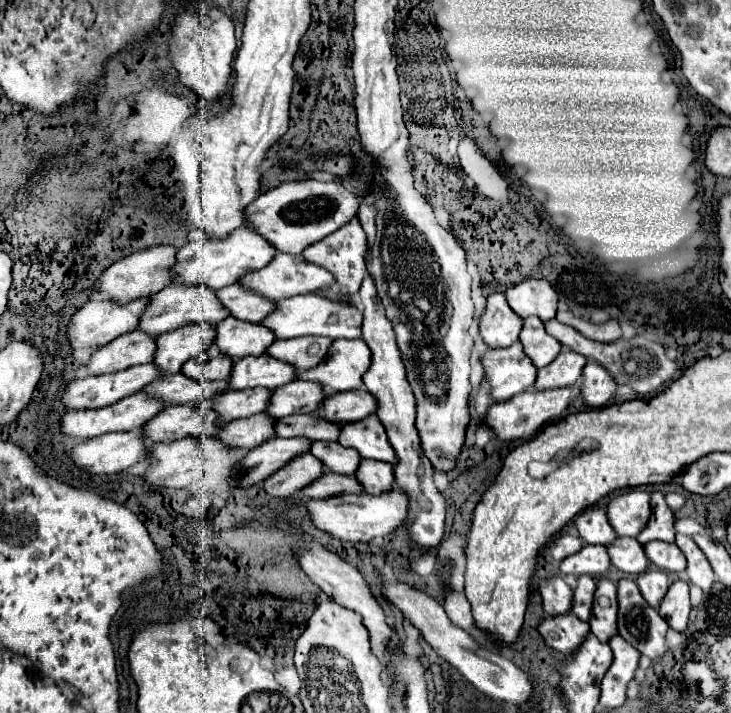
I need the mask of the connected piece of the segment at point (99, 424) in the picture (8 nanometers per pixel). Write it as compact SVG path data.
M135 393L131 397L125 397L113 405L101 407L101 409L85 409L85 411L65 411L61 417L61 433L67 437L77 437L77 439L91 439L103 433L113 433L113 431L133 431L133 429L141 429L153 415L157 415L157 411L165 409L167 405L143 395L143 393Z

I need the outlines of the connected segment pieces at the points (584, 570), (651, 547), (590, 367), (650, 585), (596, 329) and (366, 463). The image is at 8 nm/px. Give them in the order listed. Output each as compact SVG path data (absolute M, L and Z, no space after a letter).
M583 545L581 551L565 557L561 561L559 571L571 575L605 575L611 567L607 549L603 545Z
M653 541L647 543L643 549L649 561L667 573L679 573L685 569L685 555L681 555L681 549L675 543Z
M591 359L583 367L583 381L581 381L581 401L587 407L605 407L613 393L617 391L615 379L605 371L599 363Z
M651 569L637 577L637 585L639 585L645 601L651 607L657 607L669 589L669 577L667 577L667 573L663 573L659 569Z
M557 311L557 319L573 329L577 329L583 337L591 339L591 341L599 341L599 343L613 343L617 339L621 339L621 327L615 319L603 323L603 325L595 325L589 323L581 317L575 317L571 311Z
M361 459L355 477L361 483L363 491L371 495L381 495L389 491L395 483L393 465L385 461L373 461L373 459Z

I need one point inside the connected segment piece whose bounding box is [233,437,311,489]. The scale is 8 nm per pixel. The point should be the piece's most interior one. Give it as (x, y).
(261, 462)

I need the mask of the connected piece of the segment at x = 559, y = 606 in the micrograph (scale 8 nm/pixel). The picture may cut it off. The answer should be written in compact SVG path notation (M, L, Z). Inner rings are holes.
M561 577L539 581L537 591L541 595L543 611L547 615L561 615L561 613L571 611L573 591L571 591L571 587Z

